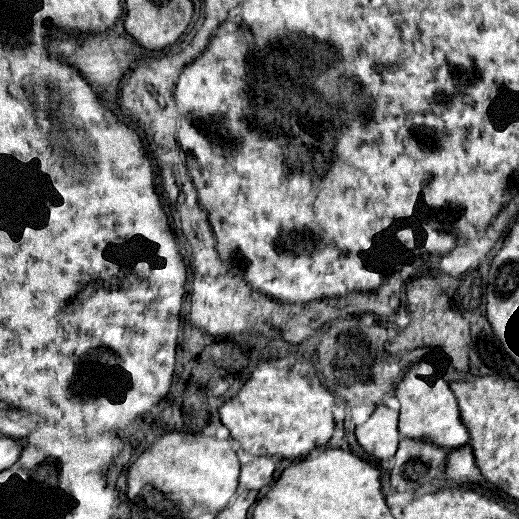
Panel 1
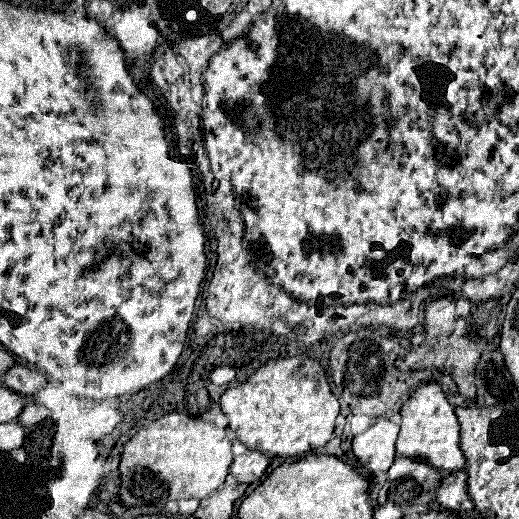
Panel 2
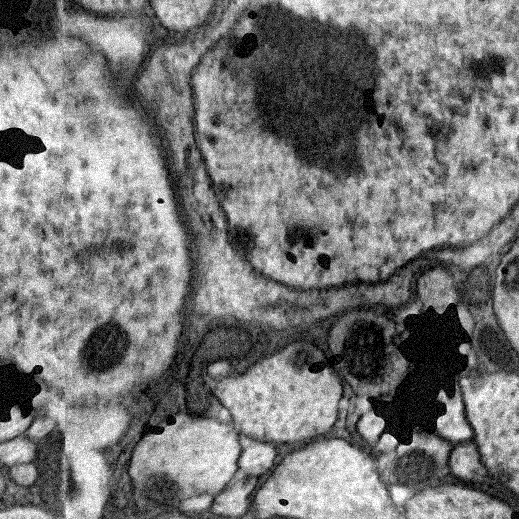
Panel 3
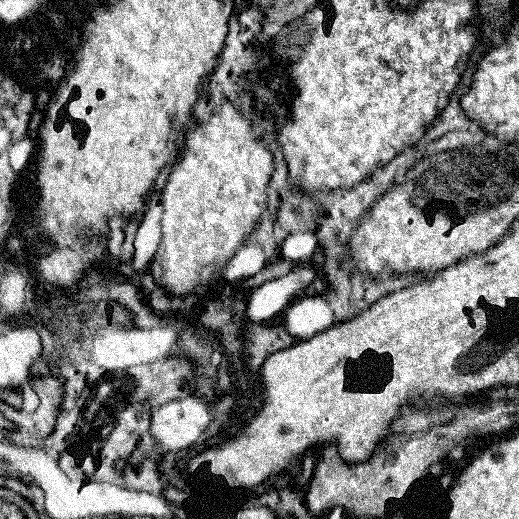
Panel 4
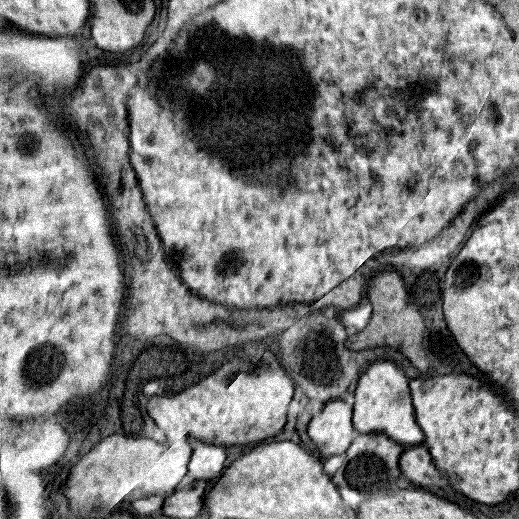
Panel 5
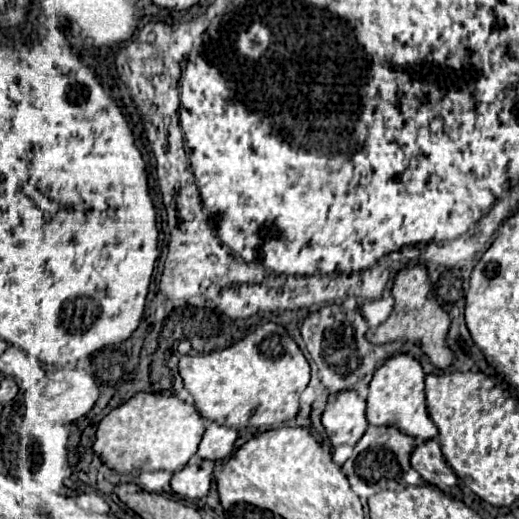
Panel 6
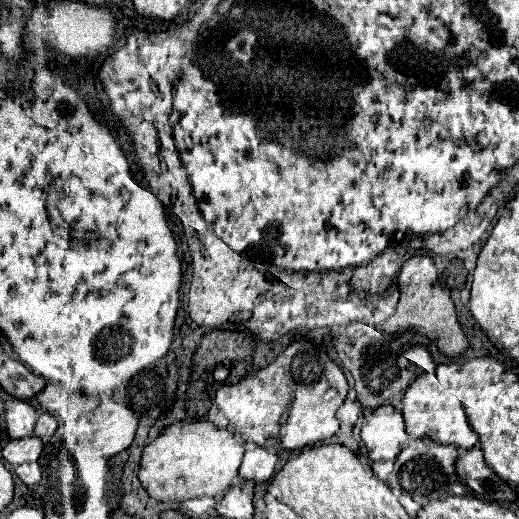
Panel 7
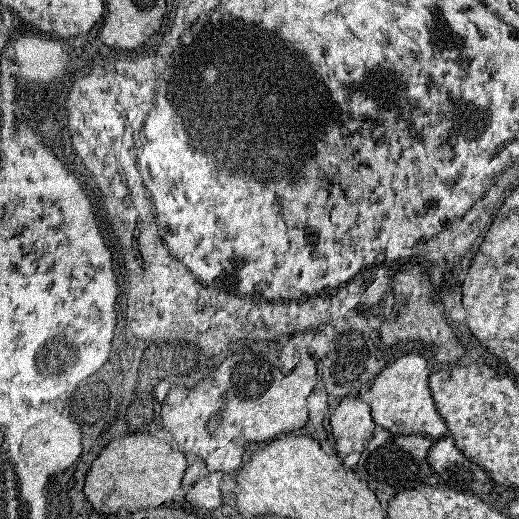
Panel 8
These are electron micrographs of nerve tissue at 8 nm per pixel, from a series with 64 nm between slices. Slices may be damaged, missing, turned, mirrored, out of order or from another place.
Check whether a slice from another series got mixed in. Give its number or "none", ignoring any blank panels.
4

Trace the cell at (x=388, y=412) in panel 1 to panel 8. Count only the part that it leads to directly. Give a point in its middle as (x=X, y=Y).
(x=352, y=423)

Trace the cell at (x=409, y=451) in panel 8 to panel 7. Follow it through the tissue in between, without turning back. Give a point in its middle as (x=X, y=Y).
(x=424, y=471)

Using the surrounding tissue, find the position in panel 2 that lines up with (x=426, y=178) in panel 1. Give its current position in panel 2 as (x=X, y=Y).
(x=441, y=194)

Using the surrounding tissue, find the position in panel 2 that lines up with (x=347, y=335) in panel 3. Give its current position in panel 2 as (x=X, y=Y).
(x=350, y=354)

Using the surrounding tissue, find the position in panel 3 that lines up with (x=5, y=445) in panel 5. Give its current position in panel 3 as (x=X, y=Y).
(x=69, y=425)

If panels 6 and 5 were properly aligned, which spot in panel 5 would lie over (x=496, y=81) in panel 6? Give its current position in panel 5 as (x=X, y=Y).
(x=443, y=98)

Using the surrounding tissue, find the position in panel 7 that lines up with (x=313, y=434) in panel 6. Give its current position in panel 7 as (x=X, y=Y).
(x=354, y=450)

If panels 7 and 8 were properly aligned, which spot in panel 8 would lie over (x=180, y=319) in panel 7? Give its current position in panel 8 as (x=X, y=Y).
(x=123, y=332)

